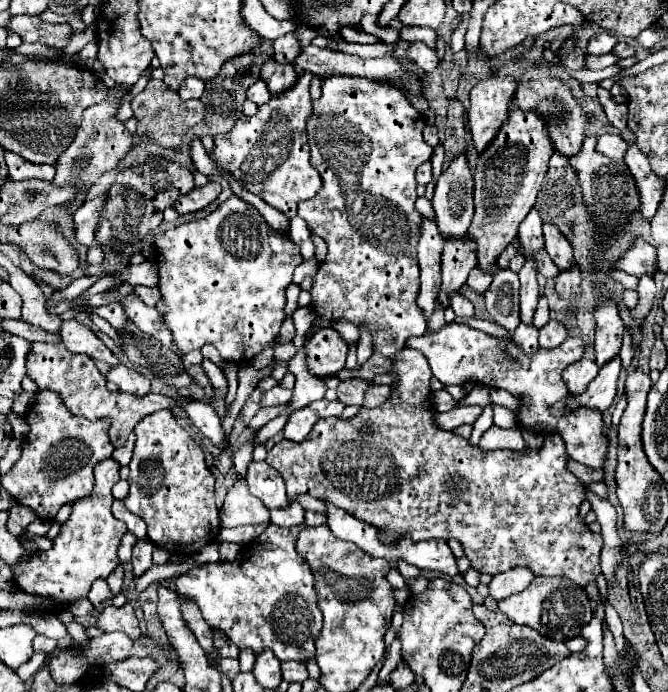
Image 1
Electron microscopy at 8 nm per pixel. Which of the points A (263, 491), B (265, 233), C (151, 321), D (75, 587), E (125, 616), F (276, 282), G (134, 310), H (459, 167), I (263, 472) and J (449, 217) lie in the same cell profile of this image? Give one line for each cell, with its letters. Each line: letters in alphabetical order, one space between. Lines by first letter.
A I
B F
C G
D
E
H J

